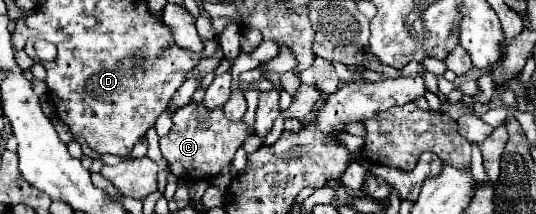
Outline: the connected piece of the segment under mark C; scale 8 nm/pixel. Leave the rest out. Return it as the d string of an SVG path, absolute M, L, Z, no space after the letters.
M187 104L175 112L173 128L167 136L159 140L159 144L161 144L163 158L169 162L171 174L175 174L177 178L209 178L209 176L219 174L225 166L231 164L235 150L245 142L245 138L247 138L247 126L243 124L243 120L229 122L223 116L223 110L207 110L203 104Z

